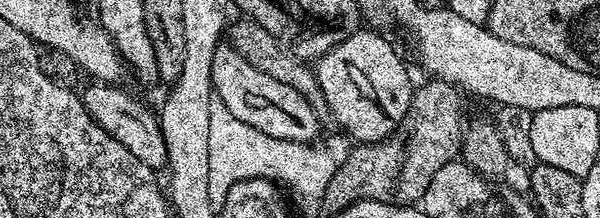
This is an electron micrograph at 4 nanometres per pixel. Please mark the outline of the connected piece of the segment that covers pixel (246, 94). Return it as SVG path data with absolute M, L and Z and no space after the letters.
M220 44L215 49L215 55L211 61L211 85L214 97L223 102L225 108L229 108L229 112L233 112L233 116L237 116L237 120L241 120L241 124L249 124L253 128L281 140L314 143L318 139L315 137L319 134L321 116L309 104L309 100L305 100L305 96L301 96L301 92L289 88L289 84L281 84L281 80L273 80L273 76L265 76L265 72L257 72L257 68L253 68L253 64L249 64L247 59L241 57L230 44Z

